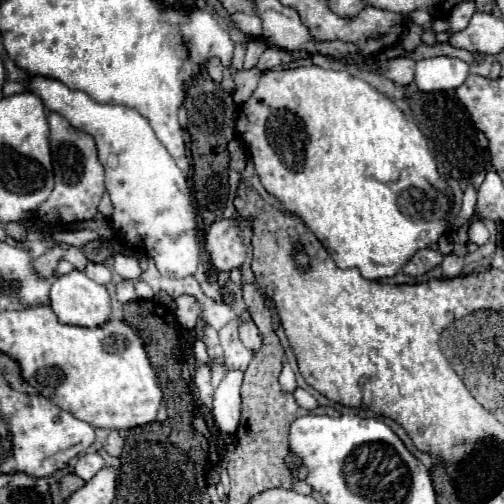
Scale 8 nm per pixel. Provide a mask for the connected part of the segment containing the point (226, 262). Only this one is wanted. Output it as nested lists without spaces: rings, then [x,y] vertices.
[[[236,218],[214,222],[206,234],[206,252],[216,270],[240,268],[246,260],[246,246]]]

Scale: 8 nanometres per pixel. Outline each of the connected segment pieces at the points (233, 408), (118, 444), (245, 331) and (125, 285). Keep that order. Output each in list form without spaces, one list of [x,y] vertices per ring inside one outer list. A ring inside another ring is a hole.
[[[236,370],[236,376],[224,376],[213,395],[212,414],[217,428],[226,434],[234,434],[240,424],[240,388],[244,372]]]
[[[110,430],[108,438],[106,438],[106,442],[104,442],[104,448],[106,448],[106,452],[108,452],[110,456],[120,456],[120,452],[122,452],[122,448],[124,448],[124,440],[122,440],[122,436],[118,434],[118,430]]]
[[[244,320],[240,324],[240,340],[246,348],[250,350],[258,350],[260,344],[262,344],[262,334],[258,330],[258,326],[252,322],[252,320]]]
[[[130,280],[120,282],[120,284],[116,286],[116,298],[118,298],[120,304],[126,304],[126,302],[136,300],[138,296],[136,296],[136,292],[134,292],[134,284],[132,284]]]

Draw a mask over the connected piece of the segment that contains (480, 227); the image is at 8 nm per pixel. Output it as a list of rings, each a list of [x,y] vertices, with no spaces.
[[[476,220],[476,222],[470,224],[470,228],[468,228],[468,238],[470,238],[470,242],[482,246],[482,244],[488,242],[488,236],[490,236],[490,234],[488,234],[488,228],[484,226],[482,220]]]

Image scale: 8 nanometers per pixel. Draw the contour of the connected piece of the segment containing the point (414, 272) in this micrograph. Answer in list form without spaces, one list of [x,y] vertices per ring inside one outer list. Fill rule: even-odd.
[[[424,248],[424,250],[418,250],[412,260],[404,266],[404,274],[406,276],[422,276],[426,272],[430,272],[432,268],[440,266],[442,264],[442,254],[438,250],[432,250],[432,248]]]

